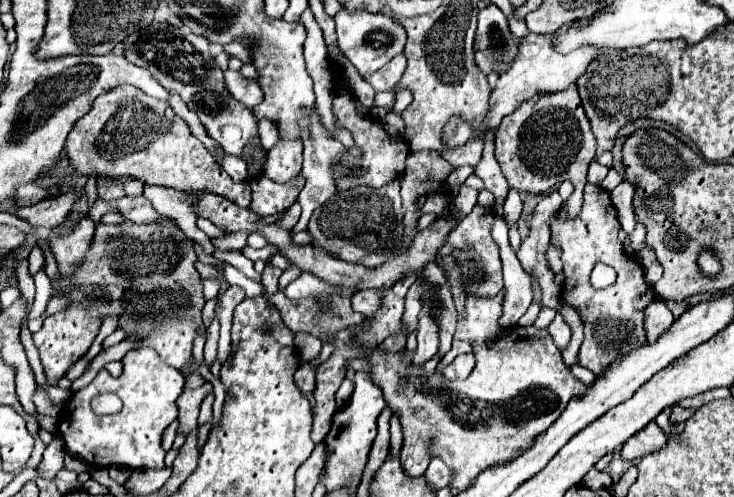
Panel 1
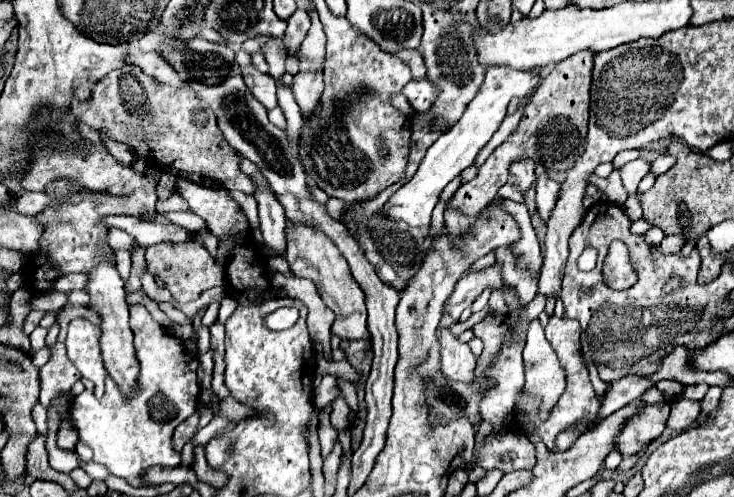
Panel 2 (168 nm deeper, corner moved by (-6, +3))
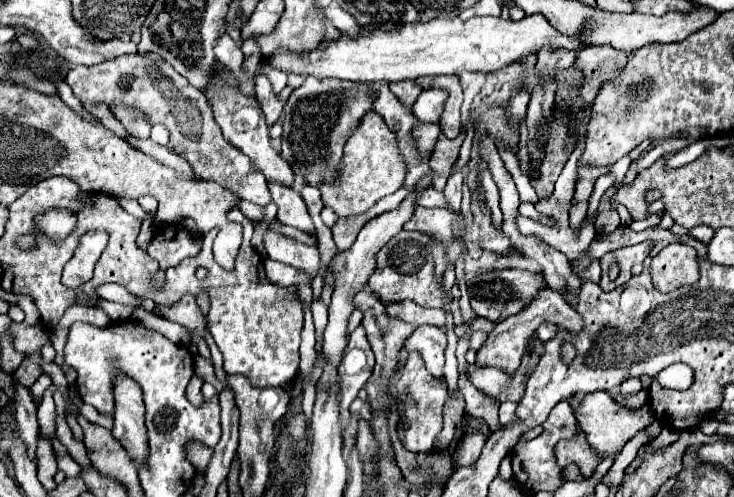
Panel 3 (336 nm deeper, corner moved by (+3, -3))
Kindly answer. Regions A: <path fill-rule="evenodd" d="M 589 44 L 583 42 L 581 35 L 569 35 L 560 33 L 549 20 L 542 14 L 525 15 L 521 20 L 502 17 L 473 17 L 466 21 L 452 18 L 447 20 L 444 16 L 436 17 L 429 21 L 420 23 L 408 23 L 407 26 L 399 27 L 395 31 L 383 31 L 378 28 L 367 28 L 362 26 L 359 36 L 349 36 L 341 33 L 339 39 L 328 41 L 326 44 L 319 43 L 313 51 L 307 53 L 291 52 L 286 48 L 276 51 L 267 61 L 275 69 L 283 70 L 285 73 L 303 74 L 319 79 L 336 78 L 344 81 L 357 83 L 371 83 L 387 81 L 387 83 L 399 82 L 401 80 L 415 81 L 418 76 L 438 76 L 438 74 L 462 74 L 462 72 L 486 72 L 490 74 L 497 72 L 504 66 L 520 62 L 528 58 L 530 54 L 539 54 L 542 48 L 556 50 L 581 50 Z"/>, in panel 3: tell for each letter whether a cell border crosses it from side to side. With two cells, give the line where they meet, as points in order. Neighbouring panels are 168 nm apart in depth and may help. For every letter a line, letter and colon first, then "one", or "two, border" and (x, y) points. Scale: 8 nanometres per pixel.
A: one

